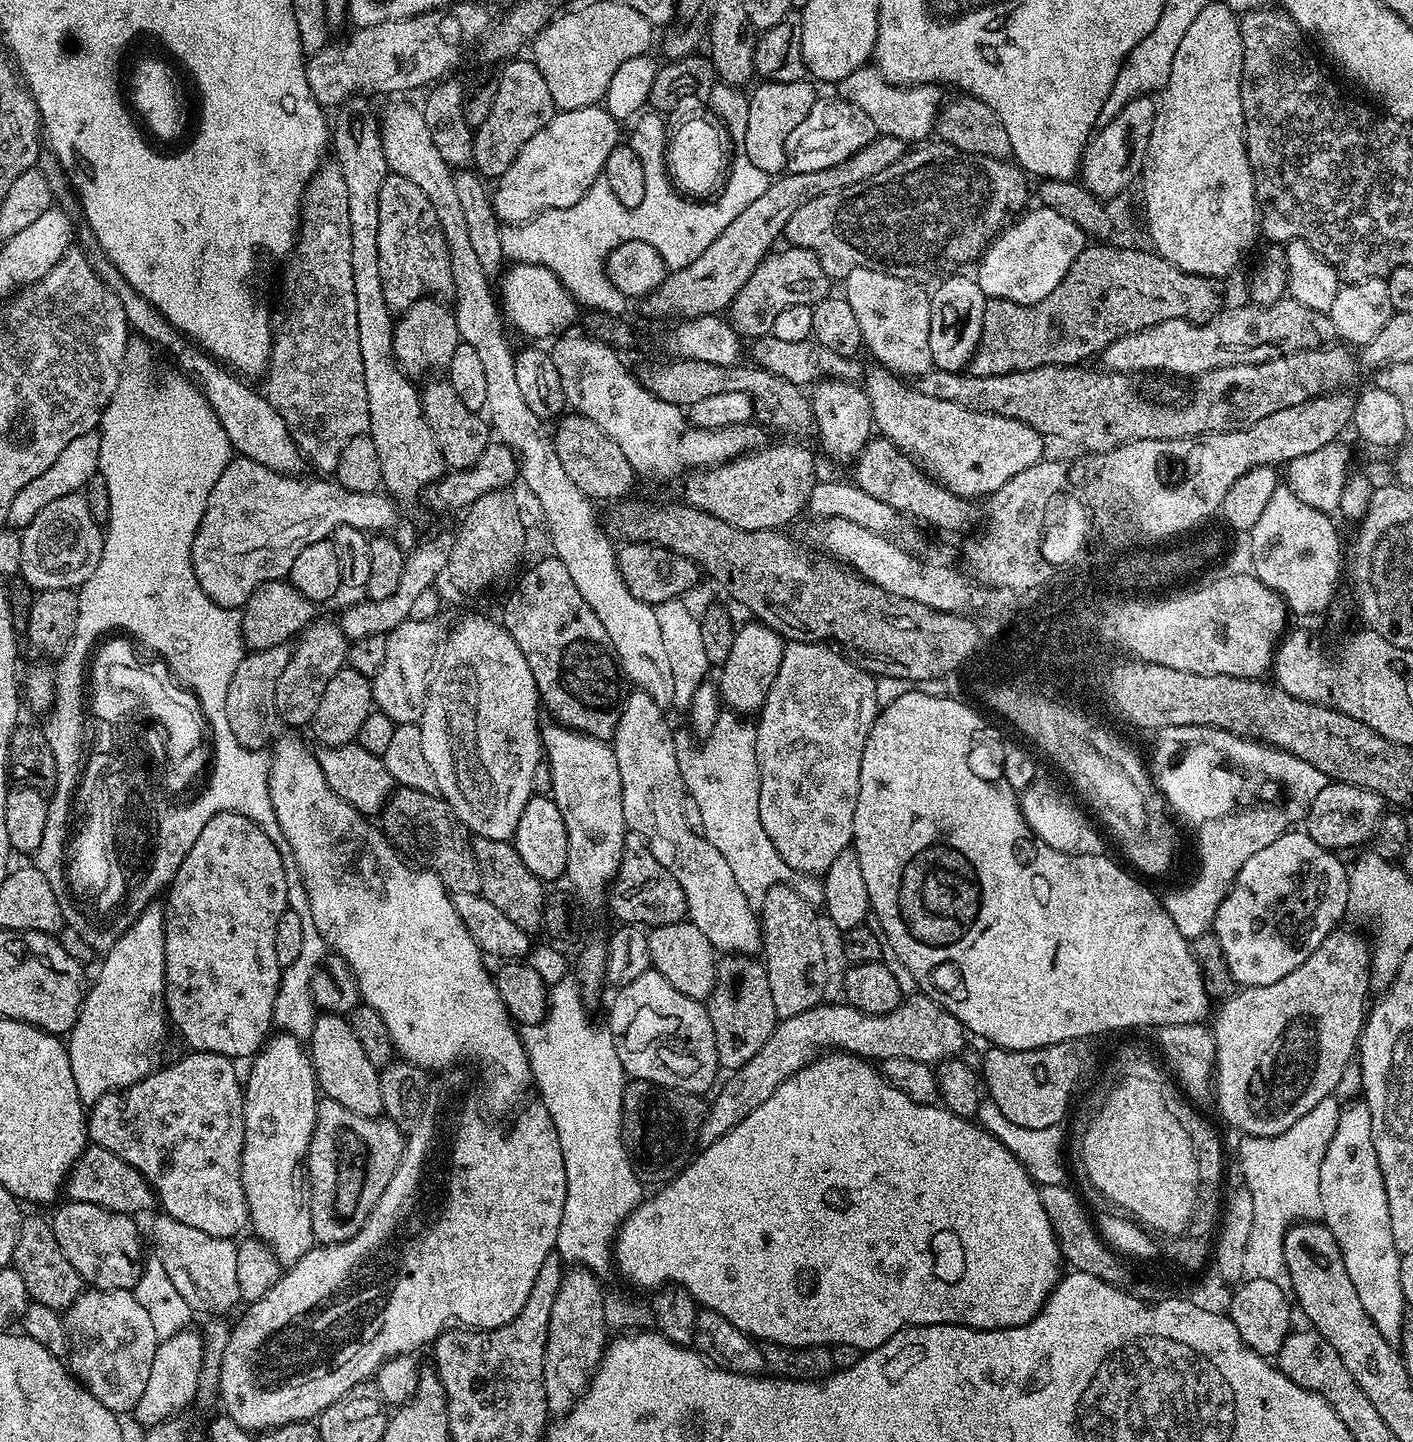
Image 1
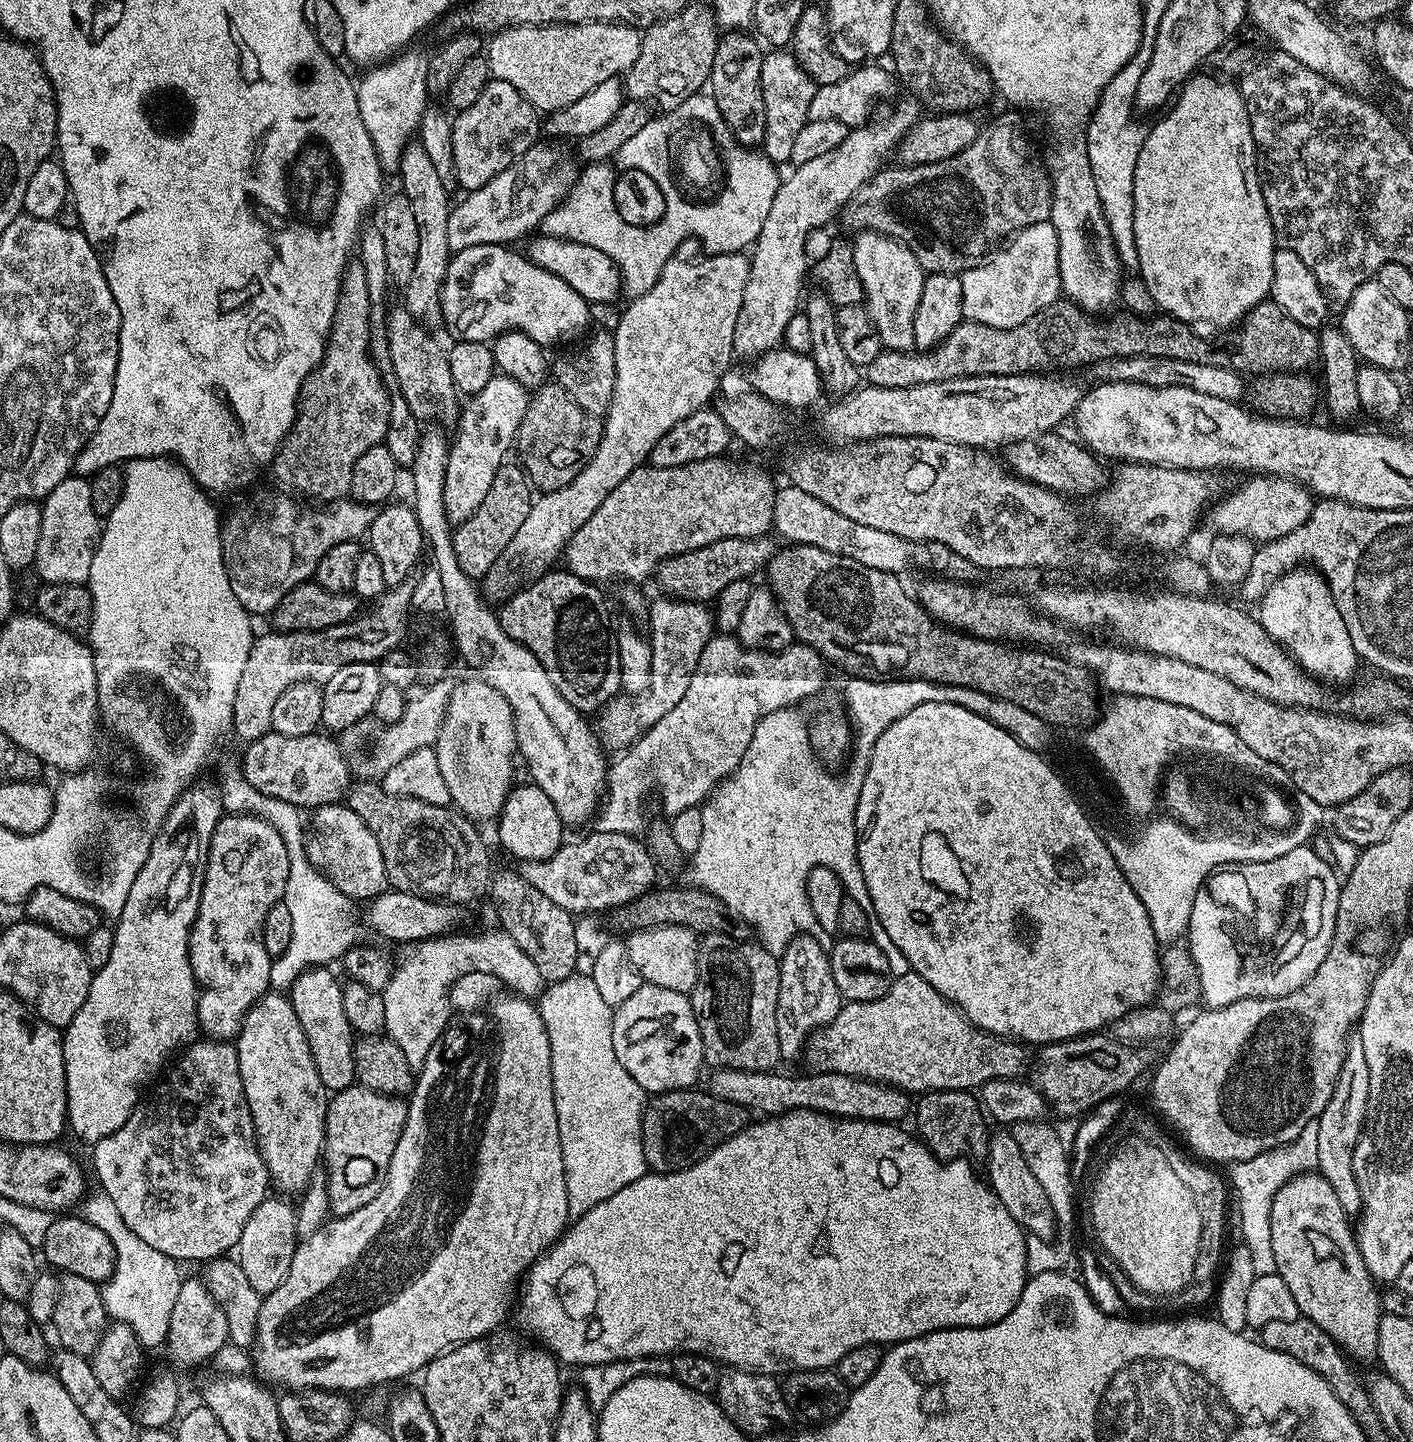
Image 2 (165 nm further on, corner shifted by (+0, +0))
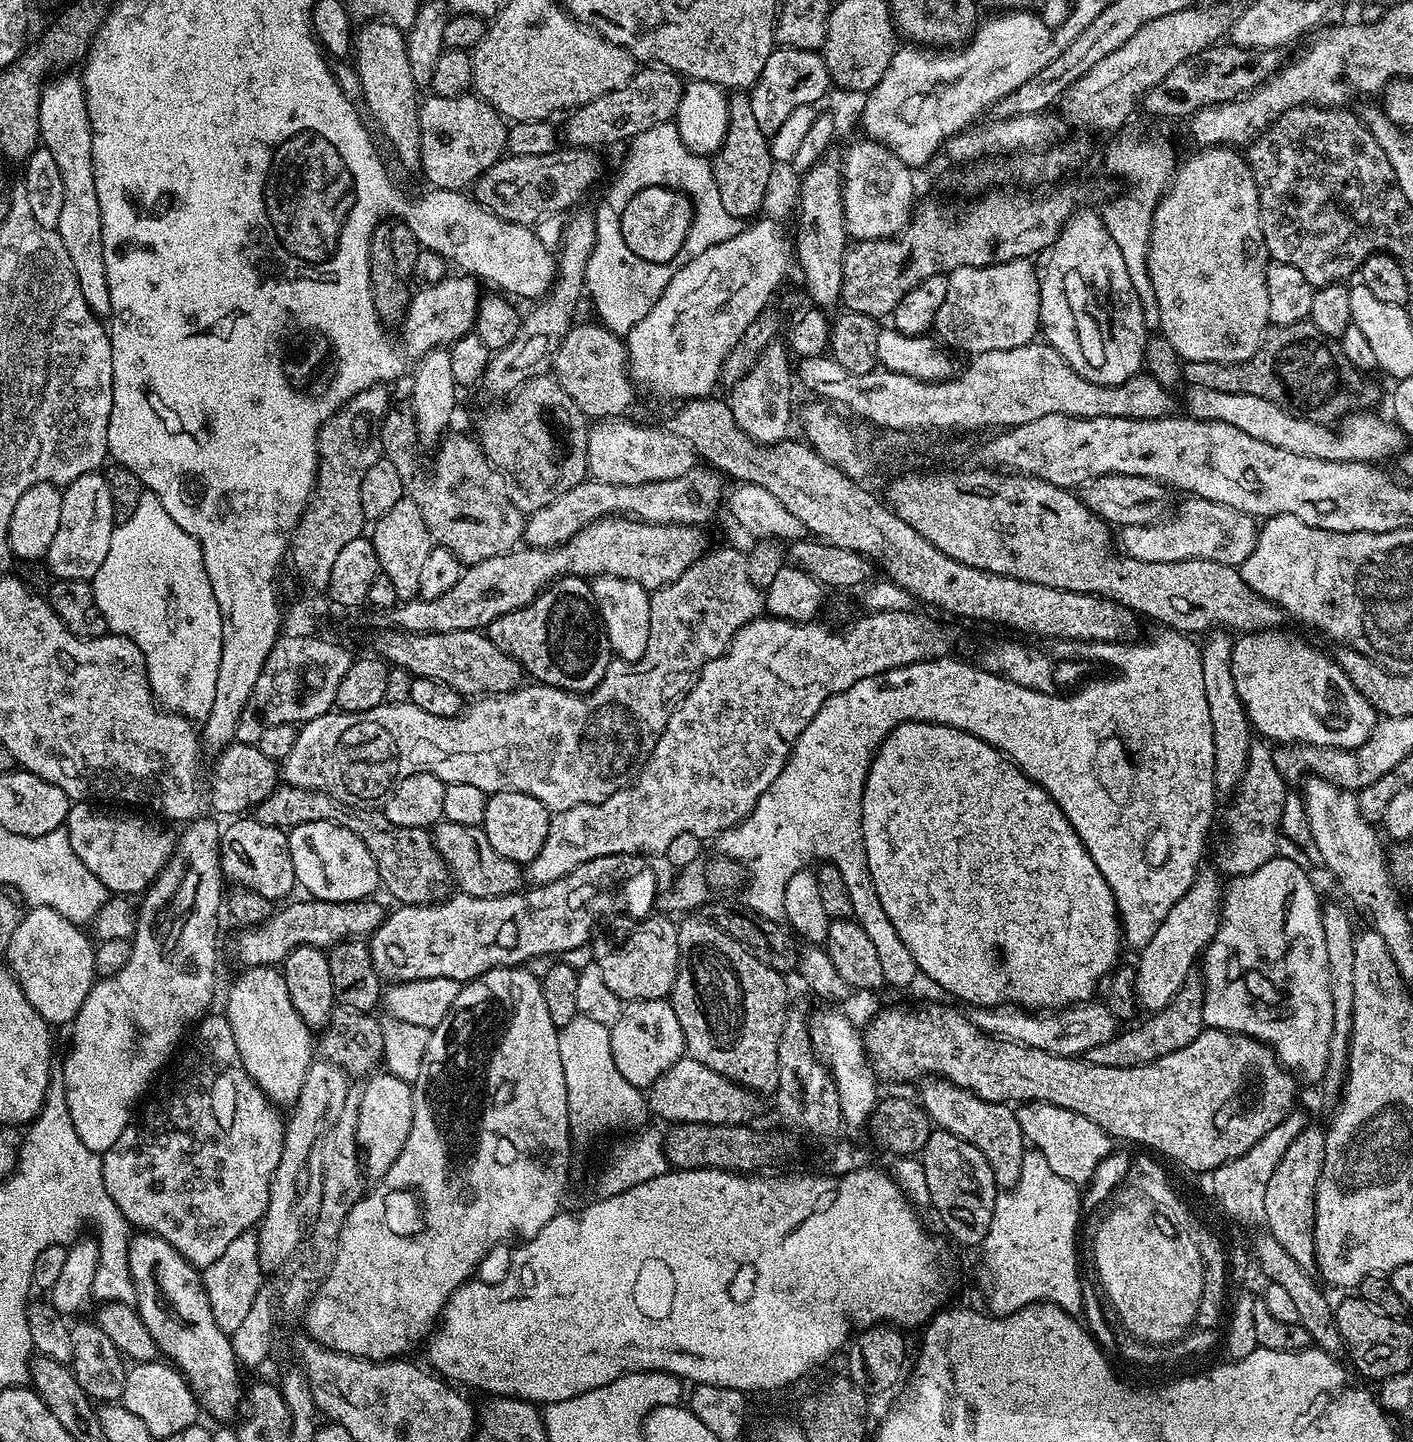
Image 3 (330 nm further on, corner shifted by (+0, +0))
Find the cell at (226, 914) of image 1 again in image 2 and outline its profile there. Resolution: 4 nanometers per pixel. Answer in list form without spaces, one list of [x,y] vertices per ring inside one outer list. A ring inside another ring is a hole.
[[[228,814],[221,819],[208,851],[204,889],[190,945],[192,969],[200,993],[200,1026],[205,1037],[228,1042],[239,1036],[246,1014],[269,991],[274,957],[264,945],[264,923],[272,907],[283,901],[289,874],[286,842],[282,842],[282,834],[272,824],[247,814]]]

